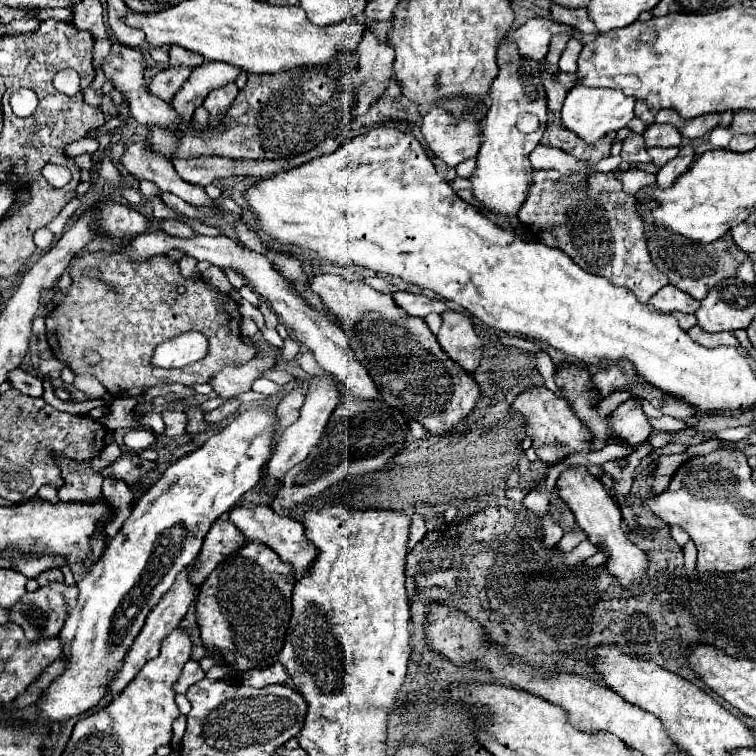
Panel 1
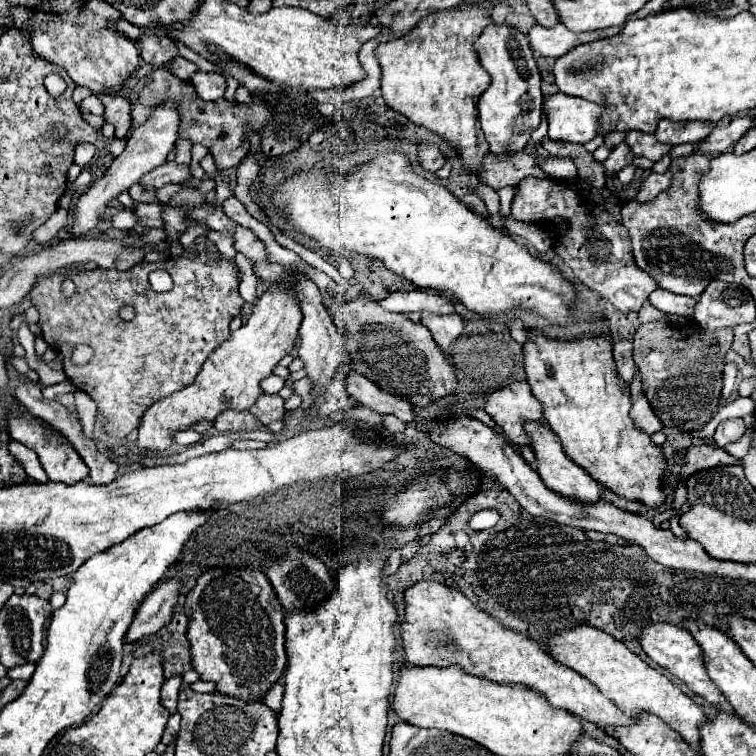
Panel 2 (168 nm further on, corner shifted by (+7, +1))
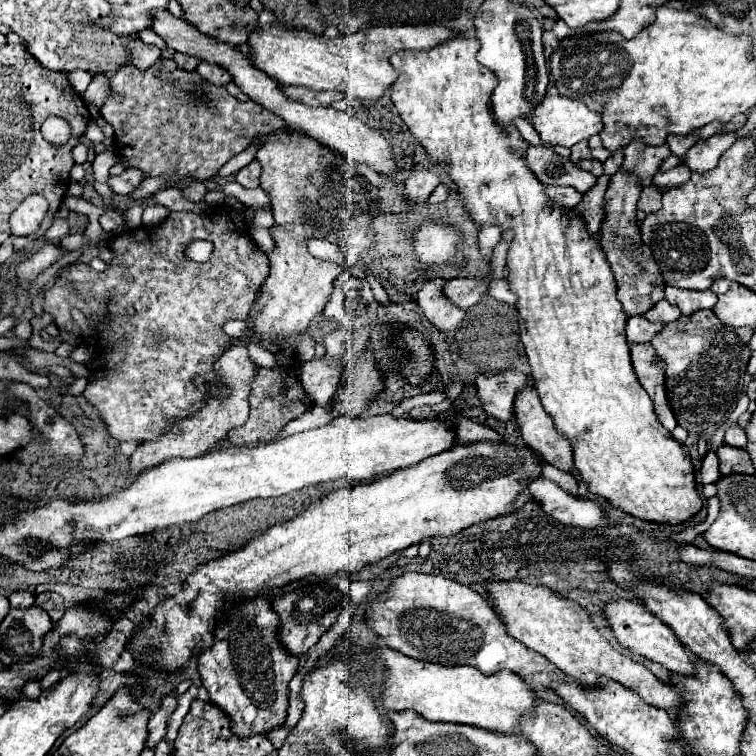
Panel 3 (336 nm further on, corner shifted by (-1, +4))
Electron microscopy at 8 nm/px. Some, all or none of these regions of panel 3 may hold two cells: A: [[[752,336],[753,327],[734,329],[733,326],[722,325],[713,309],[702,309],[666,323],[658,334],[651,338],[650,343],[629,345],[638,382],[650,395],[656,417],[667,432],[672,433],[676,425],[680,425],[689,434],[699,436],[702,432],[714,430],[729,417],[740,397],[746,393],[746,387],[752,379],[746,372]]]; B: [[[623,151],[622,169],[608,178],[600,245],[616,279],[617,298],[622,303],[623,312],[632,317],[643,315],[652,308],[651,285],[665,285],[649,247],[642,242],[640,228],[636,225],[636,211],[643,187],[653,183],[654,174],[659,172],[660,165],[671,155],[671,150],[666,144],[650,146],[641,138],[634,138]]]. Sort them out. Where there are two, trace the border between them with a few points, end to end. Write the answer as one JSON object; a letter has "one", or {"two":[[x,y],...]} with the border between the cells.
{"A":{"two":[[650,343],[655,356],[662,363],[664,393],[677,424]]},"B":{"two":[[622,168],[632,170],[640,178],[642,187]]}}

